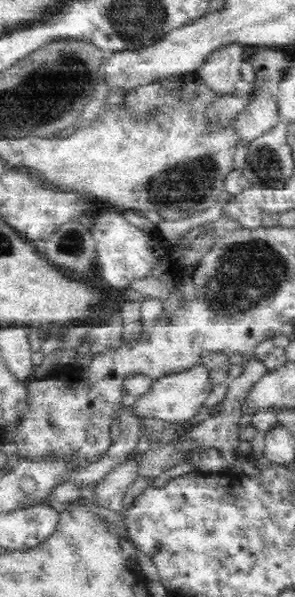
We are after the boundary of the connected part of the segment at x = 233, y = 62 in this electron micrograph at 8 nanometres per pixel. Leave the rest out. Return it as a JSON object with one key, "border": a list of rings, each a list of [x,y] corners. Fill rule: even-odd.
{"border":[[[230,40],[220,46],[214,46],[214,50],[210,50],[197,67],[201,78],[216,90],[231,90],[232,84],[240,76],[236,70],[245,60],[242,56],[244,46],[239,40]]]}

